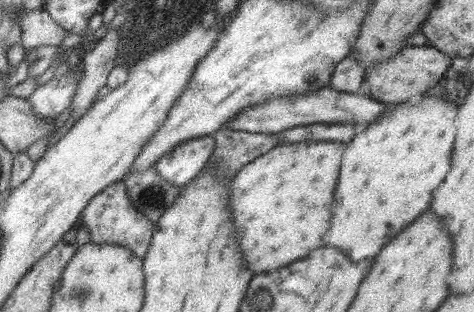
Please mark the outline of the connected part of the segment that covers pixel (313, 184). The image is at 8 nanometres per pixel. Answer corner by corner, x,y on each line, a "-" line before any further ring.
334,141
279,143
244,164
228,182
227,208
233,232
245,266
253,274
291,264
321,246
321,236
329,228
341,152
343,146

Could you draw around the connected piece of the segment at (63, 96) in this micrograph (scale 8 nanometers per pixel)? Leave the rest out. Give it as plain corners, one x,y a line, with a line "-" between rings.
69,66
67,72
59,78
52,77
43,85
37,85
26,98
33,113
43,121
53,121
71,104
80,72
74,72
72,66

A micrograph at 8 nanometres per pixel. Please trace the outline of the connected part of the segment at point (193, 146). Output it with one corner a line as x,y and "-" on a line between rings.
200,136
165,152
155,162
155,172
179,189
192,182
209,161
214,149
212,136

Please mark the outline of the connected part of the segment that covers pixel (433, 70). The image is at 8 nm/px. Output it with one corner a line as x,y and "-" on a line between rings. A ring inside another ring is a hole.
405,46
403,50
395,52
391,56
391,60
375,66
375,68
369,68
365,72
365,82
371,88
371,96
377,96
375,100
379,102
405,102
407,98
415,96
415,94
421,94
425,92
427,88
435,86
441,76
445,74
447,66
451,64
451,58
441,54
439,50
435,48
427,48
427,46
-
383,96
393,96
393,98
383,98

